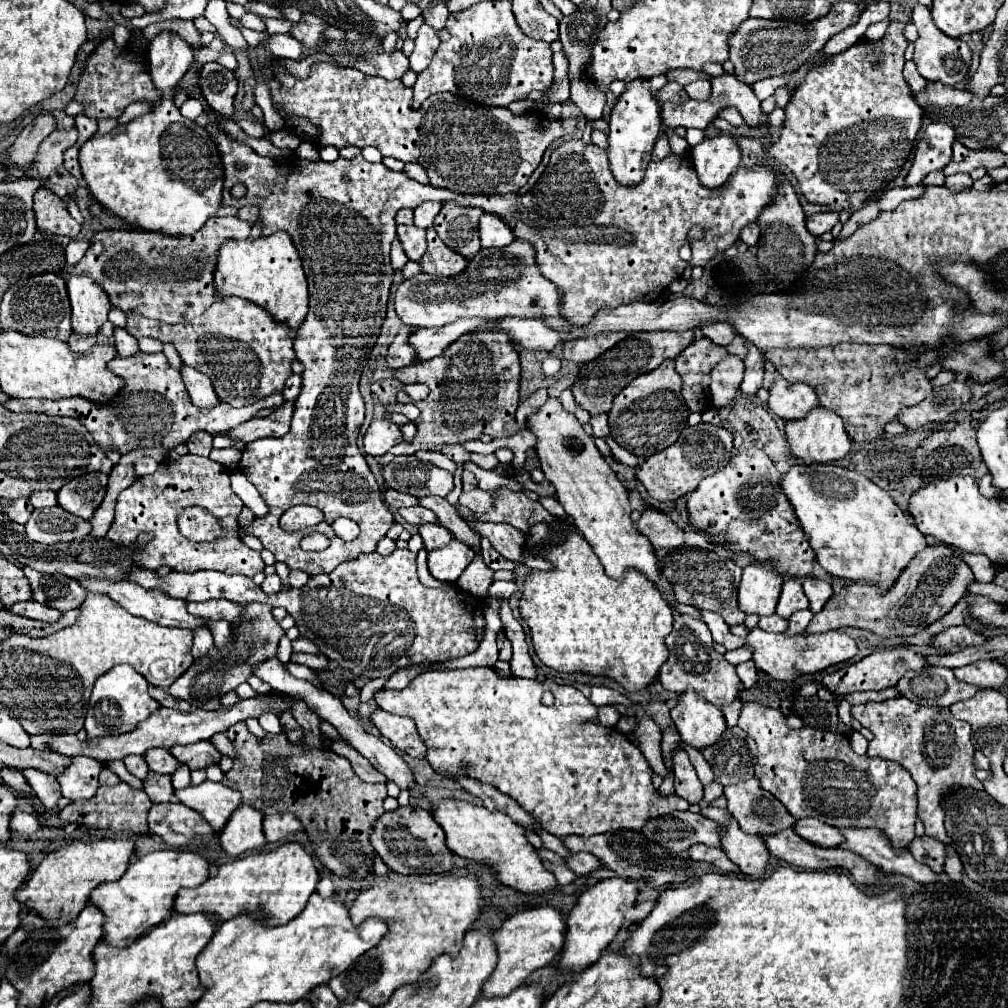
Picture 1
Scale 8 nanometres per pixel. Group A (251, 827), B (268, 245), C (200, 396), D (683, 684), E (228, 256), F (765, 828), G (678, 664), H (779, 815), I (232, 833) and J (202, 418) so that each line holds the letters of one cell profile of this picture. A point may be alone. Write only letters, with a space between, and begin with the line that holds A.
A I
B E
C
D G
F H
J

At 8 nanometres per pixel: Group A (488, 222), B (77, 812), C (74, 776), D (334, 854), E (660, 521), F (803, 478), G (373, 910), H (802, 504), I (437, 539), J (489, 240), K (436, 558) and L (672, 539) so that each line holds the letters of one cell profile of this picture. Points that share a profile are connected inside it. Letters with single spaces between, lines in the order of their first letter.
A J
B
C
D
E L
F H
G
I
K

